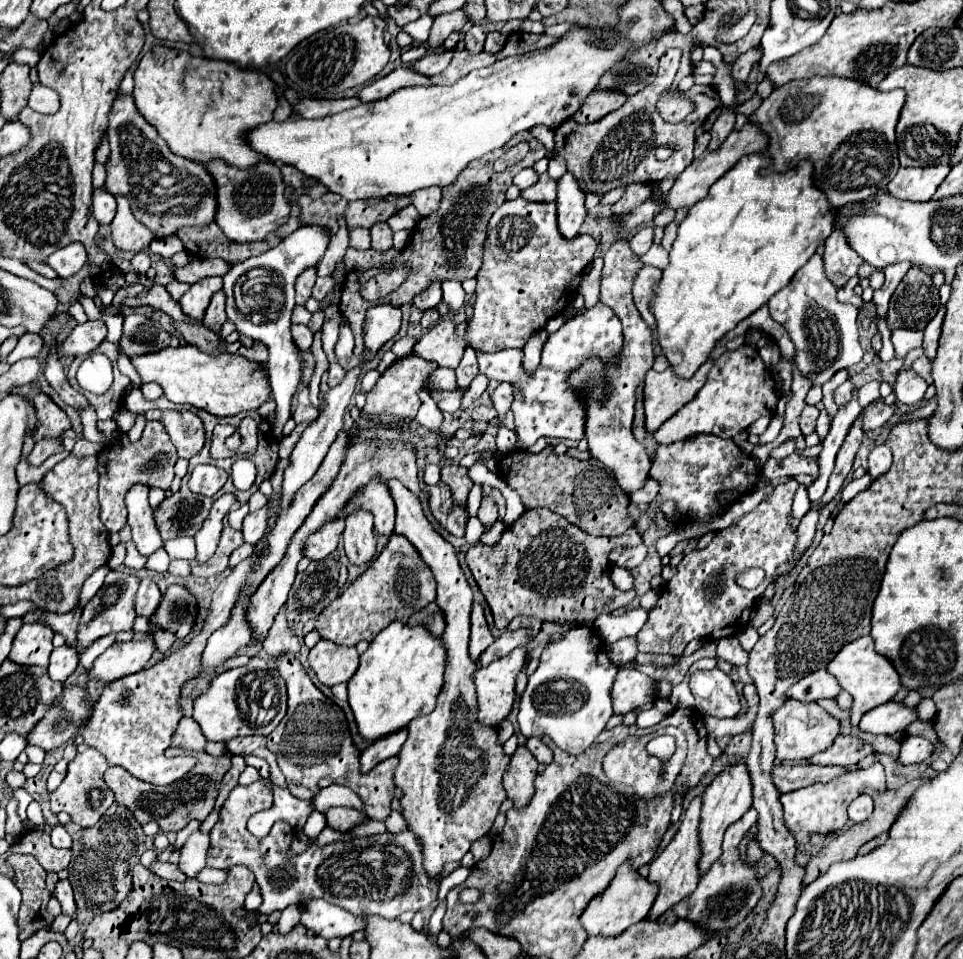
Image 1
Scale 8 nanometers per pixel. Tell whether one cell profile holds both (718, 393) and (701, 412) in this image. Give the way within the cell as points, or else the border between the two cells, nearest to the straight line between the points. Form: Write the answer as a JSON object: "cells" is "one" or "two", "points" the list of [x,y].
{"cells":"one","points":[[717,410]]}

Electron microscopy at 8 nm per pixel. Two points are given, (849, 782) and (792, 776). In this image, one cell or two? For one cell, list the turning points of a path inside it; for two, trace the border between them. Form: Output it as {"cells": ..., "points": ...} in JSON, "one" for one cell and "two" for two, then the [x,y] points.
{"cells":"two","points":[[781,794],[795,791],[809,784],[827,783],[847,772]]}

